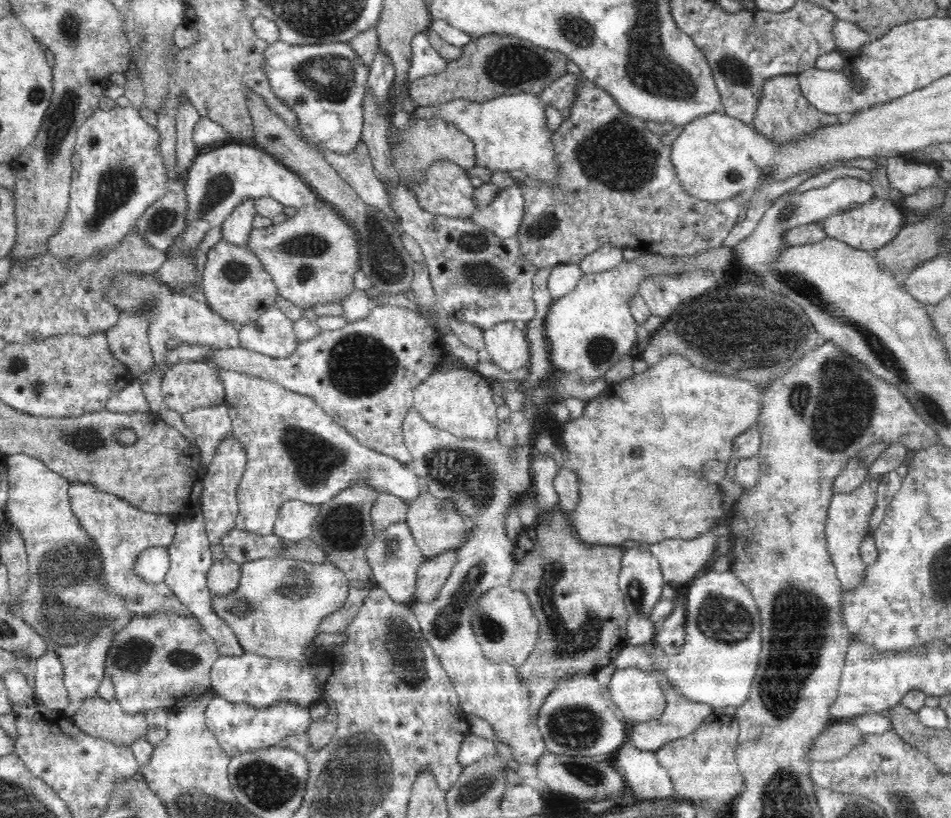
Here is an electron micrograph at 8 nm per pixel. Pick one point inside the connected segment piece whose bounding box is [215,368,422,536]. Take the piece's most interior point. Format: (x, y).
(295, 451)

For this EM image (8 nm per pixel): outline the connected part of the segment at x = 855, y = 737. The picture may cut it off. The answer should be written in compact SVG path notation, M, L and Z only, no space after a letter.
M849 722L830 725L824 729L814 740L805 756L812 763L820 760L838 760L856 745L860 745L863 736L857 726Z

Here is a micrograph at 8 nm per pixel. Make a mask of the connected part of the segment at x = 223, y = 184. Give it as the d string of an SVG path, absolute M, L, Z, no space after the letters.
M243 142L228 144L213 149L211 152L198 154L188 172L186 197L188 197L186 214L186 230L182 232L176 243L166 250L167 258L172 260L178 256L186 256L192 250L203 248L204 236L215 227L222 225L233 212L234 207L252 198L270 197L284 206L302 208L320 200L316 193L306 185L292 170L278 163L262 149Z

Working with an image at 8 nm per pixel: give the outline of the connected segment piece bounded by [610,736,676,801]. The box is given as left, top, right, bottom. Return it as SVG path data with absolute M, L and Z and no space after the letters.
M630 736L610 760L638 800L676 798L672 781L659 764L656 753L638 750Z

